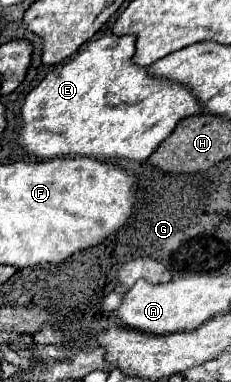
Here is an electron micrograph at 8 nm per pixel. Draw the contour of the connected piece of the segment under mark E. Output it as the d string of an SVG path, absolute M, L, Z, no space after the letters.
M101 36L49 72L23 100L17 144L39 160L89 156L145 162L181 118L199 114L201 108L181 84L147 76L131 62L133 52L135 38Z

